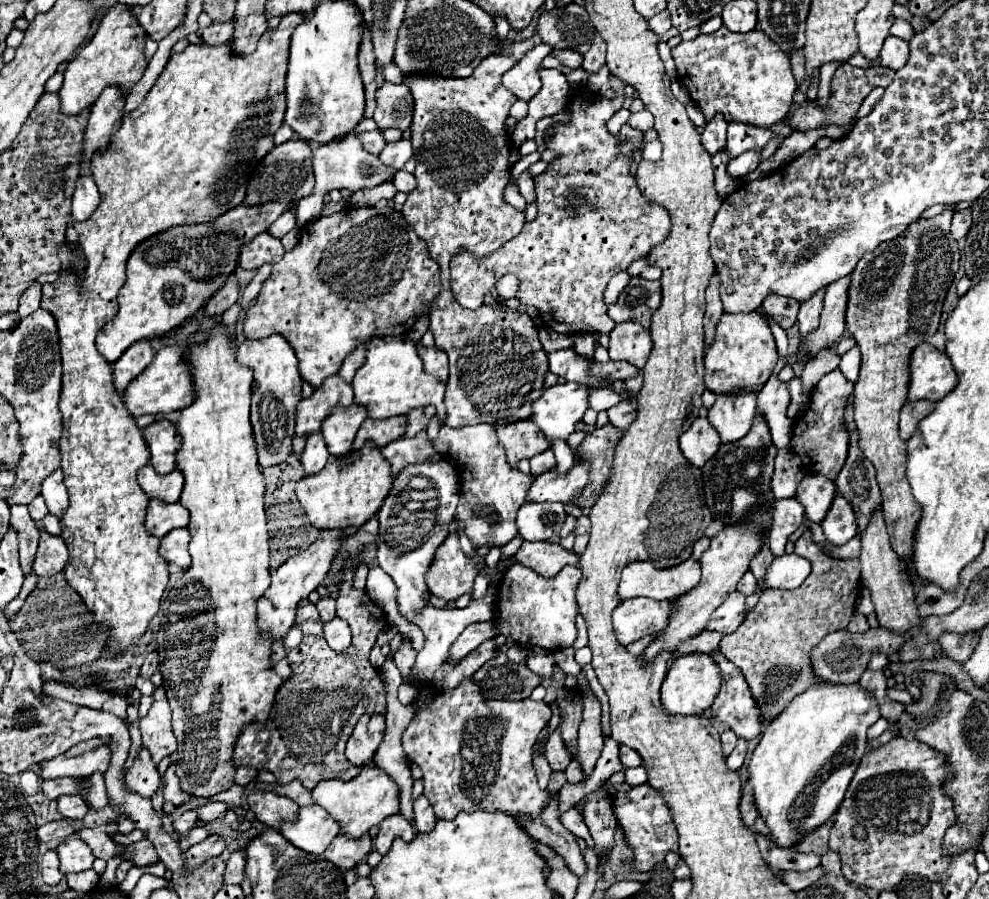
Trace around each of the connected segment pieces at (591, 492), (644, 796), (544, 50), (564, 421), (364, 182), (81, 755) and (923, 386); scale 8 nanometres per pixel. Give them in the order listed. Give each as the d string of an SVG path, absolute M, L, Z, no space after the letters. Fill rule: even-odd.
M607 423L601 429L595 429L585 437L581 447L581 459L589 461L591 465L591 483L585 487L585 493L581 493L577 505L579 507L593 507L599 493L603 491L605 481L609 479L613 471L613 455L619 439L623 437L623 431Z
M623 783L617 787L617 793L613 797L613 811L623 827L631 849L635 851L635 869L637 871L651 871L657 863L665 861L665 855L669 851L679 851L679 839L677 839L677 829L673 825L673 817L669 813L669 807L665 805L661 793L653 791L651 785L641 785L641 787L629 787Z
M541 43L535 49L531 49L513 69L509 69L509 73L505 73L503 77L503 85L515 93L517 99L521 101L531 101L539 89L541 89L541 79L538 69L540 64L549 53L553 51L553 47Z
M557 383L549 389L545 389L545 393L541 395L541 401L537 401L537 405L533 405L533 423L541 429L541 433L545 433L545 437L549 437L549 441L553 439L567 439L573 431L575 425L579 421L583 421L585 411L589 409L589 387L581 385L581 383Z
M349 133L337 141L331 141L327 145L321 145L313 151L313 169L315 169L315 179L317 185L313 189L313 193L309 197L303 197L297 205L297 223L305 225L309 221L315 221L317 217L321 217L323 211L323 197L325 193L329 193L333 187L341 187L341 189L349 189L349 191L359 191L359 189L373 189L381 183L393 181L397 169L391 169L387 165L381 163L379 155L371 155L363 149L361 141L357 139L357 135Z
M85 741L65 751L63 755L41 763L43 779L59 779L59 777L89 777L95 769L107 769L109 765L109 749L101 745L101 741Z
M929 343L917 345L911 357L909 401L941 401L957 385L957 373L945 353Z

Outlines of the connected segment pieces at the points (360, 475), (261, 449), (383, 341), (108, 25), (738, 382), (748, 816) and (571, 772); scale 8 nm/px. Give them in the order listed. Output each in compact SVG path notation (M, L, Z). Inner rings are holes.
M367 441L357 453L357 459L331 459L323 471L305 475L295 485L295 495L305 509L309 521L317 529L359 529L383 505L393 483L391 465L381 457L381 449Z
M281 335L257 341L245 339L237 349L237 361L243 367L249 367L255 379L251 393L251 425L255 433L259 465L279 465L293 453L291 439L295 435L295 407L301 401L301 375L297 369L295 351Z
M373 337L367 341L367 361L355 373L353 379L355 403L365 405L369 417L389 419L405 415L411 409L443 403L445 383L437 375L423 371L423 361L417 355L417 347L407 337Z
M115 3L113 7L109 7L97 27L95 37L77 55L73 55L67 65L65 81L59 91L61 111L67 115L81 113L97 101L107 85L119 85L123 89L133 87L141 79L141 73L147 65L145 37L145 29L139 25L137 17L129 11L127 5Z
M753 311L749 315L729 315L725 313L717 325L717 337L713 349L705 355L705 385L709 391L717 395L729 395L749 389L751 393L759 393L759 389L771 377L777 365L777 347L771 335L767 321Z
M743 791L743 797L741 797L741 817L745 821L745 825L749 829L753 829L755 833L763 833L763 835L771 835L771 831L767 829L765 821L761 819L757 807L755 807L755 799L753 799L753 793L751 791Z
M571 759L571 763L567 765L565 769L565 775L567 775L567 781L569 783L579 783L583 779L583 769L581 769L581 763L577 759Z

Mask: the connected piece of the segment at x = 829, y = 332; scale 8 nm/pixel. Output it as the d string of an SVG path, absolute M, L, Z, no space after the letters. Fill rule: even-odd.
M851 275L825 287L821 325L819 325L817 333L813 333L813 337L809 337L809 341L805 341L799 347L799 363L801 365L805 365L805 353L803 353L805 345L813 345L813 349L817 349L817 353L819 353L821 349L831 347L831 345L835 345L835 341L841 339L841 335L845 331L849 279L851 279Z

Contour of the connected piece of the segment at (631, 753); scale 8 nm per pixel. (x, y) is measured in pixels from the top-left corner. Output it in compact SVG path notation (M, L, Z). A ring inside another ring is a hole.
M627 745L619 747L619 757L625 767L639 767L641 765L641 757L637 757L637 751L629 749Z

